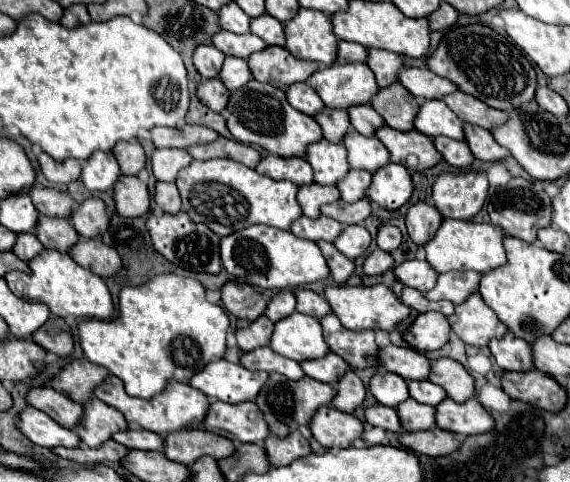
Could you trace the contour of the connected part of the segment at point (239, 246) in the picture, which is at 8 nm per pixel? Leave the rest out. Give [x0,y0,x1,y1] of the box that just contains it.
[221,225,329,289]

